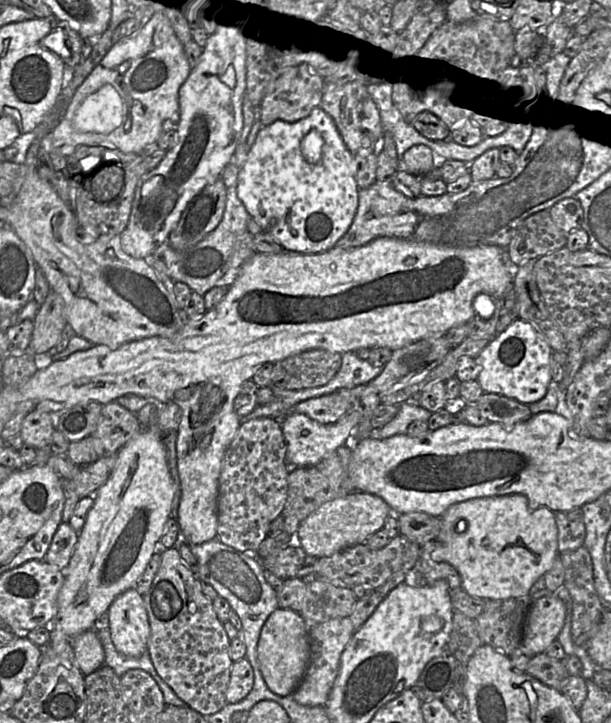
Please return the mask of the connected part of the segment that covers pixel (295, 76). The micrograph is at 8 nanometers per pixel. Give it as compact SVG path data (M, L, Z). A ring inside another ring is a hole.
M302 64L287 71L270 84L260 103L260 121L262 125L268 126L276 120L293 123L307 117L315 107L320 106L324 90L325 77L310 65Z

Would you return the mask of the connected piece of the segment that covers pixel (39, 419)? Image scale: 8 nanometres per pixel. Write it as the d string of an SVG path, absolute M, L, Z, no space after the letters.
M34 409L24 417L19 435L23 443L39 449L50 446L51 435L55 428L57 428L55 414Z

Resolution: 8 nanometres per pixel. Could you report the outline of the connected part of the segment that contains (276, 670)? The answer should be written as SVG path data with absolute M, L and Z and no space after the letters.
M277 608L262 627L257 646L259 668L268 688L278 696L292 696L306 674L310 661L308 630L298 612L284 608Z

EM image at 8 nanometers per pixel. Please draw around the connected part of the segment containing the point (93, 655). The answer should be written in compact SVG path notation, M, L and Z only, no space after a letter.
M94 629L73 638L72 648L77 665L84 675L84 681L86 676L103 666L105 653Z

